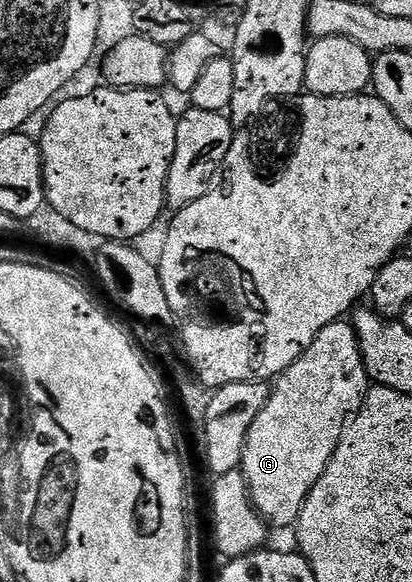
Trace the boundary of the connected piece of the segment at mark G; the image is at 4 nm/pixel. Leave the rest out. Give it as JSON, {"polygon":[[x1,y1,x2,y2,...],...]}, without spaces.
{"polygon":[[343,319,323,328,301,359,279,374,271,389,270,399,265,407,261,407,261,415,257,415,257,419,253,419,253,427,249,427,241,466,255,510,263,516,268,526,291,527,298,522,301,507,305,507,305,499,309,491,313,491,313,483,325,475,325,467,329,459,333,459,333,451,337,451,337,443,341,443,341,435,348,421,367,397,368,388,369,378,359,350,359,336,355,334,354,324]]}

